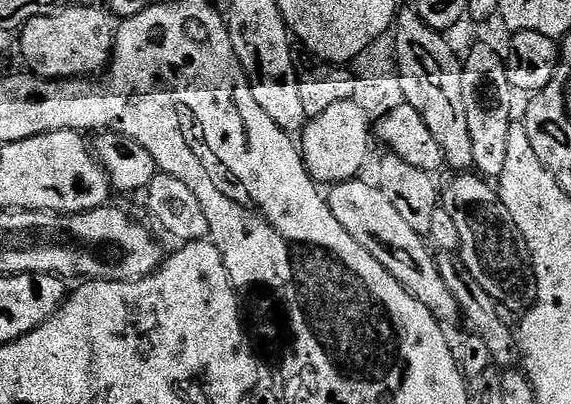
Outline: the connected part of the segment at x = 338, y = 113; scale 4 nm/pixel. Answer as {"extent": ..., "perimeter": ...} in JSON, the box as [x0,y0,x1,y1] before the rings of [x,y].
{"extent":[300,99,372,186],"perimeter":[[[352,99],[338,101],[314,119],[307,121],[300,134],[300,149],[308,175],[315,183],[333,186],[353,180],[359,175],[362,165],[366,164],[369,159],[367,156],[370,148],[370,126],[372,126],[372,120]]]}

